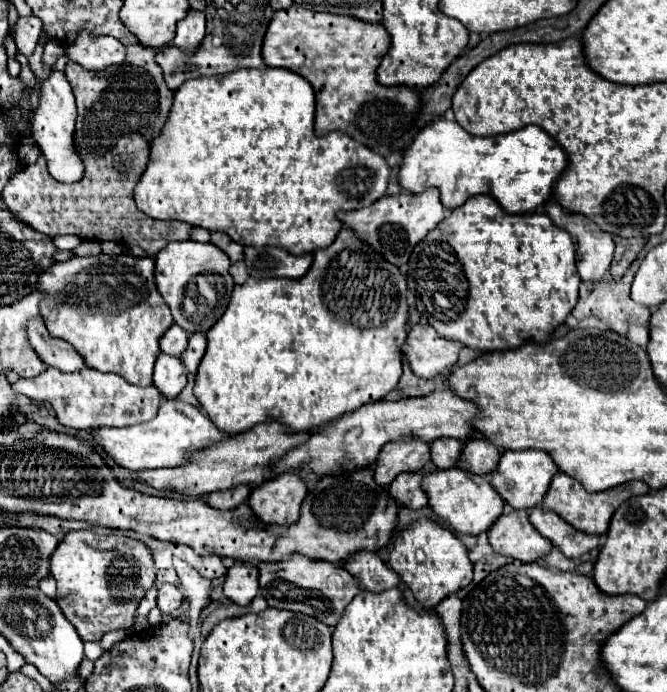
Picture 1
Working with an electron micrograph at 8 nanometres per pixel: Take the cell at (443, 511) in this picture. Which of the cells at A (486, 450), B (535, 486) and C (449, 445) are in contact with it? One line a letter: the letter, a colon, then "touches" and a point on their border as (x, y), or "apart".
A: touches (472, 473)
B: touches (496, 490)
C: touches (444, 468)

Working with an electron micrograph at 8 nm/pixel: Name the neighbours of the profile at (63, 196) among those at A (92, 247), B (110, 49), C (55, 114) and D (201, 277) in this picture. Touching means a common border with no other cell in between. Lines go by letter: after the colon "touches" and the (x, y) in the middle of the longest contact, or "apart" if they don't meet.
A: touches (91, 240)
B: touches (104, 68)
C: touches (72, 141)
D: touches (170, 242)

